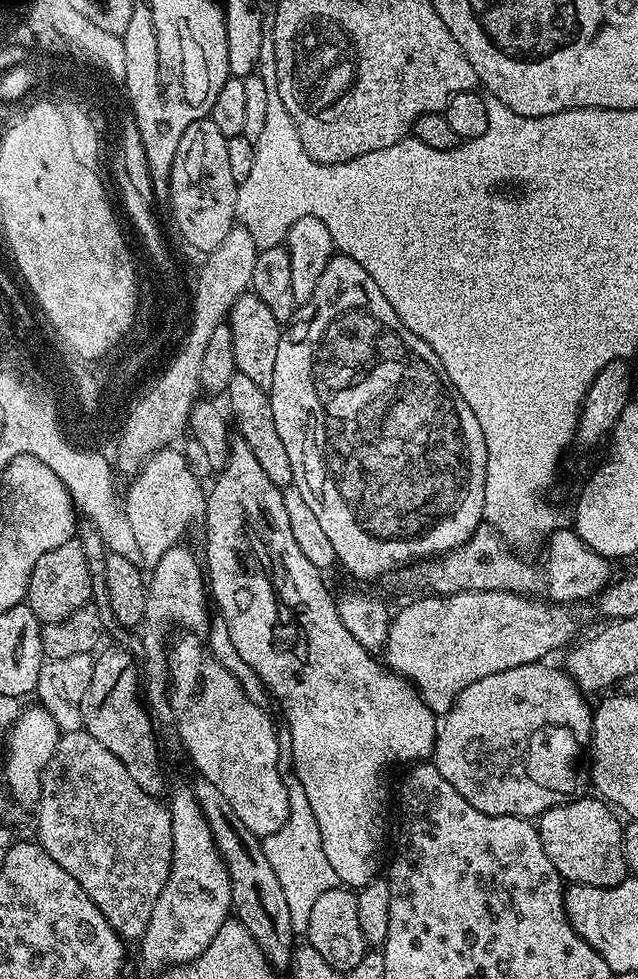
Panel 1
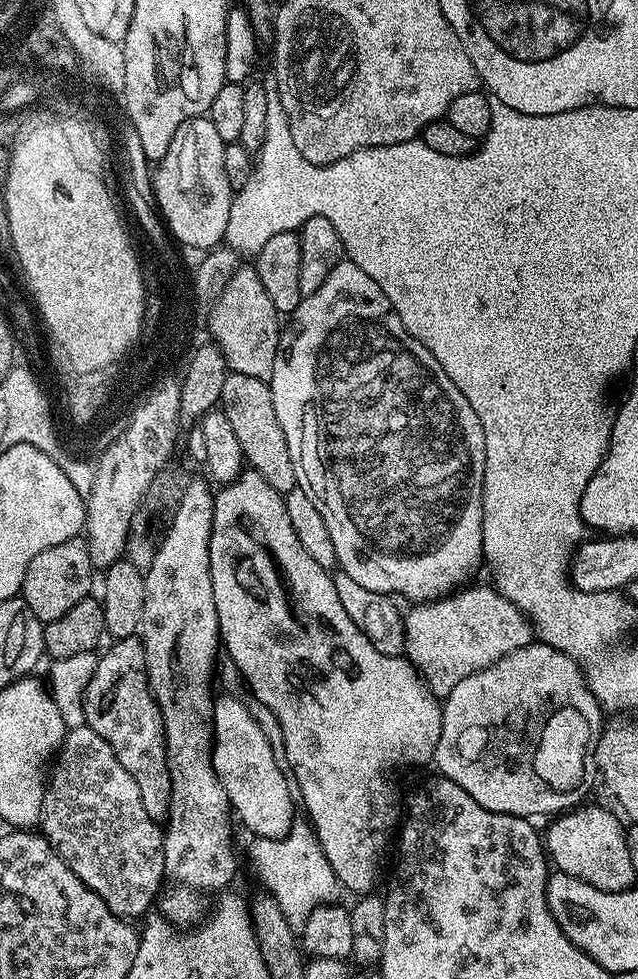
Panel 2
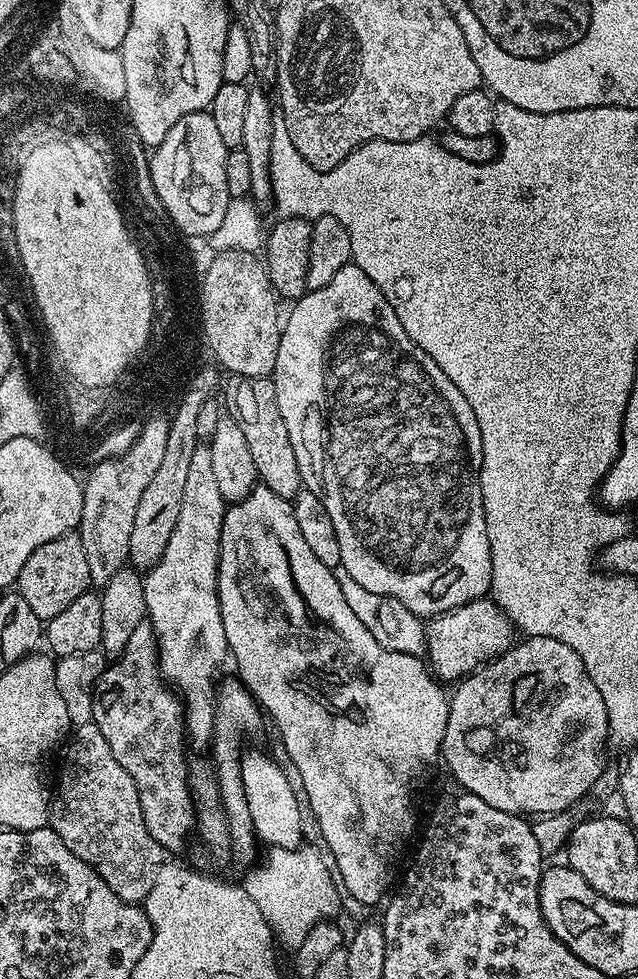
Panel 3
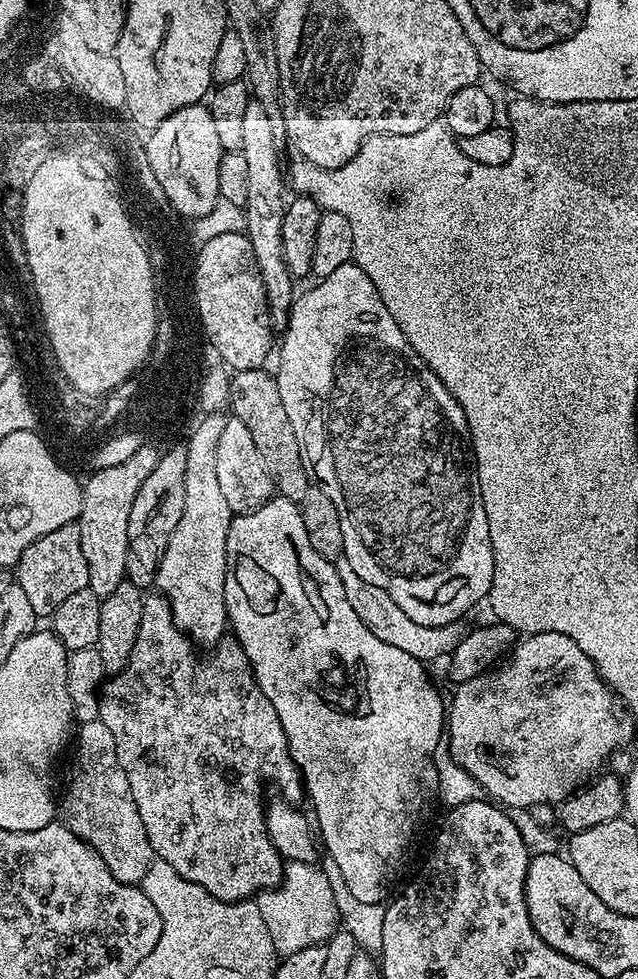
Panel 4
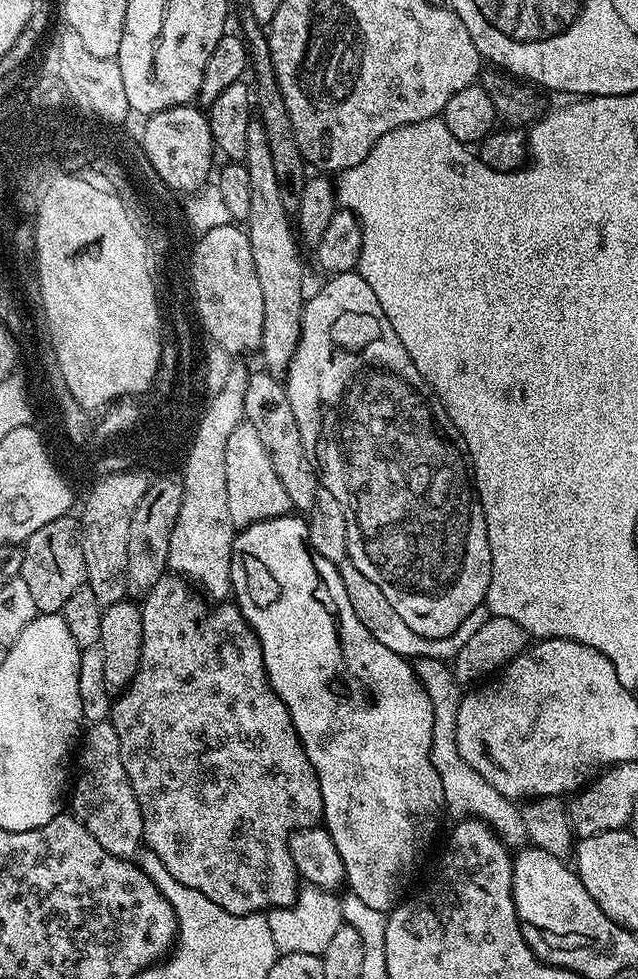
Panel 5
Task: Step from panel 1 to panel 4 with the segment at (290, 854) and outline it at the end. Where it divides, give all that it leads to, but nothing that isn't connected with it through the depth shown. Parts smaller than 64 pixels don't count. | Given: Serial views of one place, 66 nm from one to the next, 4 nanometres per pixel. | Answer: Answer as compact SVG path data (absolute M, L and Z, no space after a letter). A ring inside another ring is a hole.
M285 863L284 879L279 886L260 893L254 903L258 906L258 914L262 914L262 922L266 922L266 930L270 930L270 942L280 958L298 954L298 950L306 950L315 944L327 944L341 927L330 883L322 868L316 864Z

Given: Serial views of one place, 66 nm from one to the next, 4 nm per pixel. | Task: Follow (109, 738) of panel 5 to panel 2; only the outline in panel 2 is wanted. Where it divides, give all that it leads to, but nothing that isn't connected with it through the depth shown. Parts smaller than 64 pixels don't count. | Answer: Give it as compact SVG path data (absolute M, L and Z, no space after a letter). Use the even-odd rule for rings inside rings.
M87 726L65 731L46 780L39 827L66 866L70 866L80 881L94 890L94 894L98 894L106 906L110 906L115 916L143 917L149 911L147 908L157 903L162 892L160 880L164 876L164 833L161 825L146 814L142 794L138 794L138 785L130 774L126 774L126 766L118 762L102 734L94 734L94 730Z

